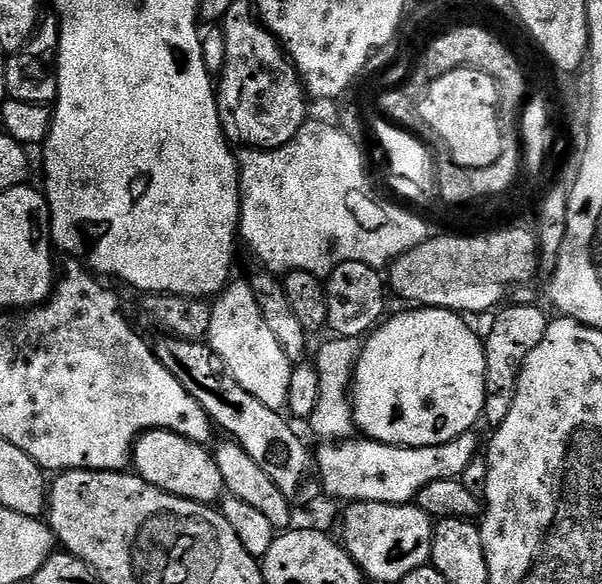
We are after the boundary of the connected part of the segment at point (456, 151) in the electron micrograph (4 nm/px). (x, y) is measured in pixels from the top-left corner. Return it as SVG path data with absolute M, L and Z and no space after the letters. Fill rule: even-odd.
M477 68L450 70L450 74L442 74L429 86L421 100L421 118L440 135L457 169L485 168L500 157L500 87L490 74Z

